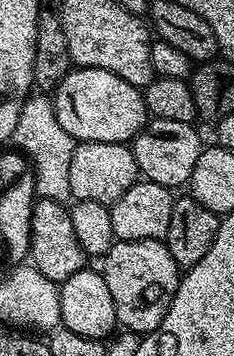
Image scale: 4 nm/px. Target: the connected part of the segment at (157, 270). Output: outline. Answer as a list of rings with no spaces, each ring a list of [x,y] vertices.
[[[121,239],[107,250],[101,263],[105,285],[109,285],[109,293],[113,296],[113,309],[117,309],[116,324],[136,333],[157,330],[177,293],[181,278],[181,268],[173,261],[173,253],[169,253],[166,242]]]

